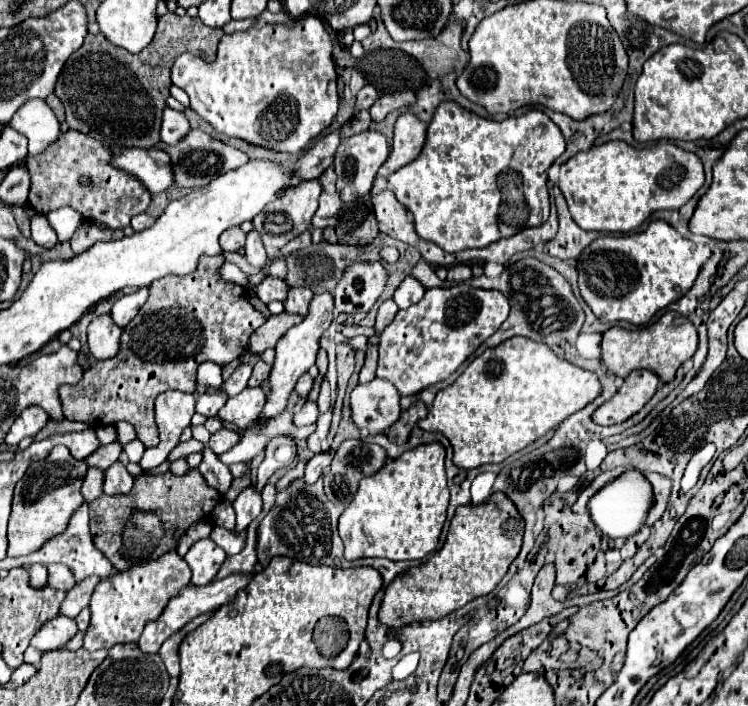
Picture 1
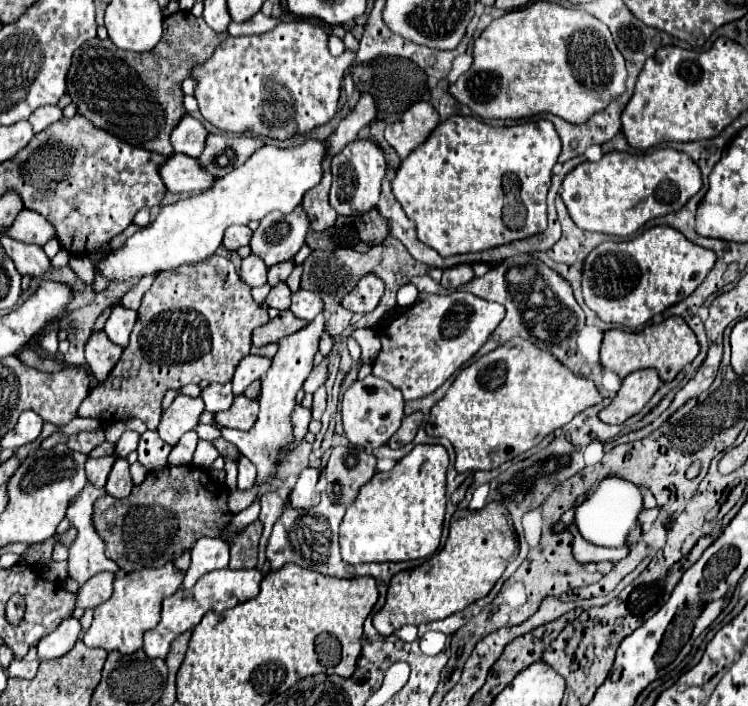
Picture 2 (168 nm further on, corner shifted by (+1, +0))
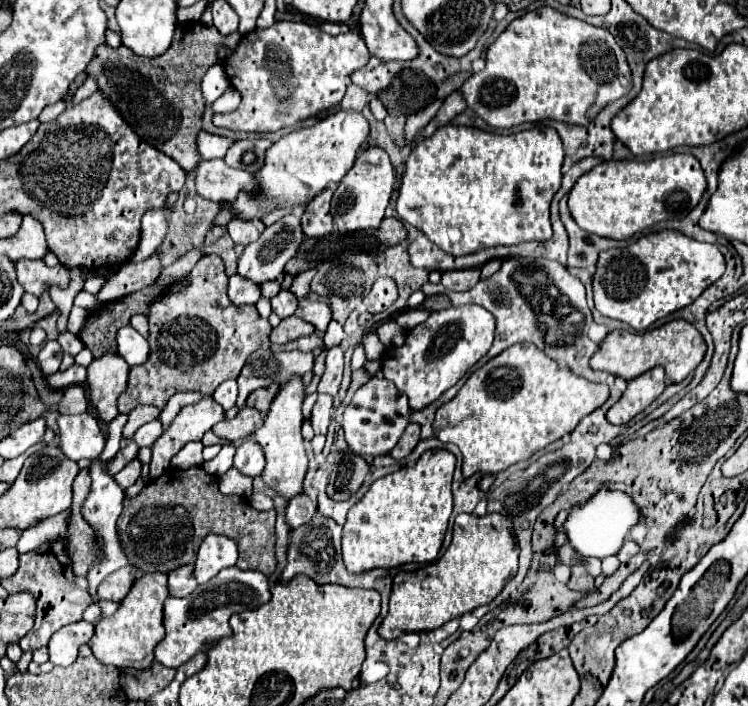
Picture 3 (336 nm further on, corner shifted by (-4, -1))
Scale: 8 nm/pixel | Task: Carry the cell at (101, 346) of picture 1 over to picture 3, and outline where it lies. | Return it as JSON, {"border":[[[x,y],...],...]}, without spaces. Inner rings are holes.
{"border":[[[105,353],[87,367],[87,393],[99,419],[111,423],[117,415],[117,399],[127,389],[129,365],[117,353]]]}

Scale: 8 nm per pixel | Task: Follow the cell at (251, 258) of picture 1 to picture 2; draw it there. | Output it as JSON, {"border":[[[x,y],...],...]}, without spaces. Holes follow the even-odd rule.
{"border":[[[254,252],[250,256],[246,256],[242,260],[240,278],[248,286],[260,286],[260,284],[264,284],[266,282],[266,264],[264,264],[264,260],[260,260],[260,256],[256,256]]]}

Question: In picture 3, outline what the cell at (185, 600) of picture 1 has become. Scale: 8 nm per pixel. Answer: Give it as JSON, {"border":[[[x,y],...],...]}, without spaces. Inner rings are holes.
{"border":[[[239,567],[221,569],[217,577],[199,585],[189,597],[177,599],[167,597],[163,605],[163,625],[165,639],[155,649],[155,659],[165,667],[179,667],[187,663],[197,653],[205,653],[211,645],[231,635],[229,617],[233,613],[243,613],[249,609],[259,609],[271,599],[267,575],[259,571],[243,571]]]}

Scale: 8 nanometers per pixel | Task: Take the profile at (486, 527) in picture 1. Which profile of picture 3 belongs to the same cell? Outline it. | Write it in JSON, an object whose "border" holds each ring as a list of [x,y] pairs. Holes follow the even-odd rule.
{"border":[[[489,513],[485,517],[457,515],[453,541],[447,551],[435,561],[433,575],[397,573],[389,601],[389,613],[379,627],[383,639],[397,639],[403,633],[423,633],[441,627],[443,623],[473,611],[479,605],[491,603],[517,573],[517,543],[509,517]]]}

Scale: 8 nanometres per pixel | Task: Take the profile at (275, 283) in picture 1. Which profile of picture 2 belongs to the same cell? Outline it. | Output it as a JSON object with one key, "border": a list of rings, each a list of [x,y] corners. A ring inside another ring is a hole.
{"border":[[[280,282],[276,284],[270,294],[266,296],[266,304],[270,308],[278,308],[278,310],[288,310],[290,308],[290,288],[286,286],[286,282]]]}

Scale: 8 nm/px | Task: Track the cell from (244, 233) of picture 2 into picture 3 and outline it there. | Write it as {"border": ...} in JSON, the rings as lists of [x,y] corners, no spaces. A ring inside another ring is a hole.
{"border":[[[233,219],[227,225],[227,229],[229,229],[229,235],[235,243],[247,245],[247,243],[253,243],[259,239],[265,225],[263,225],[263,221],[237,221],[237,219]]]}

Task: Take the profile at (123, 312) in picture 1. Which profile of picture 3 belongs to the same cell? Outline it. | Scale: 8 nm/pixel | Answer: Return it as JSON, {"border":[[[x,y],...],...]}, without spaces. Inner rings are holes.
{"border":[[[131,325],[117,333],[117,353],[131,365],[143,365],[149,359],[149,343]]]}

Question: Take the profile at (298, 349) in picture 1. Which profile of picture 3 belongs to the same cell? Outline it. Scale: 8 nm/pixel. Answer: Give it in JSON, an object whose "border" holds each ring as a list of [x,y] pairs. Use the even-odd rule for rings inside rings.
{"border":[[[293,377],[287,385],[281,387],[279,395],[275,397],[271,411],[265,417],[265,425],[261,429],[255,431],[255,441],[263,447],[267,465],[263,469],[263,481],[277,491],[277,495],[281,495],[283,499],[291,501],[295,495],[299,495],[303,491],[303,479],[307,473],[307,455],[305,455],[305,447],[303,447],[303,437],[301,437],[301,423],[303,423],[303,415],[301,415],[301,403],[303,403],[303,385],[301,385],[301,377]]]}

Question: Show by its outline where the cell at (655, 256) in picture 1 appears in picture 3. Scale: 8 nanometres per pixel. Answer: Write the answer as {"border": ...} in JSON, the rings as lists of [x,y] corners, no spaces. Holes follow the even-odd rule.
{"border":[[[661,231],[639,237],[635,243],[623,249],[607,249],[599,255],[597,273],[593,275],[593,295],[595,309],[611,319],[631,325],[635,331],[645,331],[657,319],[691,305],[709,285],[713,285],[725,273],[725,259],[715,245],[699,243],[685,237],[679,231]]]}

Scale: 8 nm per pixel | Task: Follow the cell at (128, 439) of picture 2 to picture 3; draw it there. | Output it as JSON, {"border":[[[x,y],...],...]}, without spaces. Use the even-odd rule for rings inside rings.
{"border":[[[155,419],[155,421],[149,421],[149,423],[145,423],[143,427],[139,427],[137,433],[133,435],[133,441],[135,441],[139,447],[151,447],[151,445],[161,437],[163,431],[165,431],[165,429],[163,429],[163,423],[161,423],[159,419]]]}

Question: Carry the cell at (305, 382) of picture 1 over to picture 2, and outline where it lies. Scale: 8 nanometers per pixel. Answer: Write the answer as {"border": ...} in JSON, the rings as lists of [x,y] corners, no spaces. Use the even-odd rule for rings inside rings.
{"border":[[[324,358],[324,362],[320,364],[320,366],[314,366],[314,370],[310,372],[310,376],[306,378],[306,382],[304,382],[304,392],[316,392],[324,382],[326,382],[326,358]]]}

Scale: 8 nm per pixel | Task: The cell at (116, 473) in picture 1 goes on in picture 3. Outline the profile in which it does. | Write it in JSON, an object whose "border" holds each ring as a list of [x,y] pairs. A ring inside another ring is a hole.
{"border":[[[133,459],[115,475],[115,479],[123,489],[127,489],[129,485],[133,485],[139,479],[139,475],[141,475],[141,461]]]}

